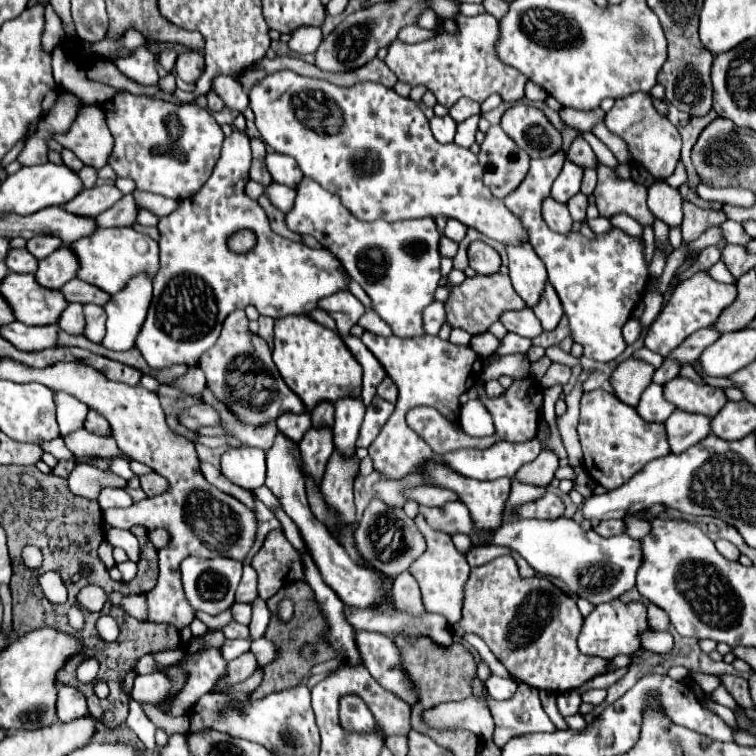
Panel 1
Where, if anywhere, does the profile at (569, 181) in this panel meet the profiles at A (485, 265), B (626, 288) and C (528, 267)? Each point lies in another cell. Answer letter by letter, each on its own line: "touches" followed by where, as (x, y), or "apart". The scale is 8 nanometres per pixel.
A: apart
B: touches (556, 176)
C: apart

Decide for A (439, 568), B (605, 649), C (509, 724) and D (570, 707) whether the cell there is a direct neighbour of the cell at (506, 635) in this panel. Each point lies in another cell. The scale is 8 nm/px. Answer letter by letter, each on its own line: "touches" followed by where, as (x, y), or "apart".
A: touches (463, 597)
B: touches (587, 653)
C: touches (531, 686)
D: touches (566, 691)

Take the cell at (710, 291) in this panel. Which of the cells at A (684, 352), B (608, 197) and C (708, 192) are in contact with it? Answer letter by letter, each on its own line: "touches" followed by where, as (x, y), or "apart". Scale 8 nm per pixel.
A: touches (687, 337)
B: apart
C: apart

